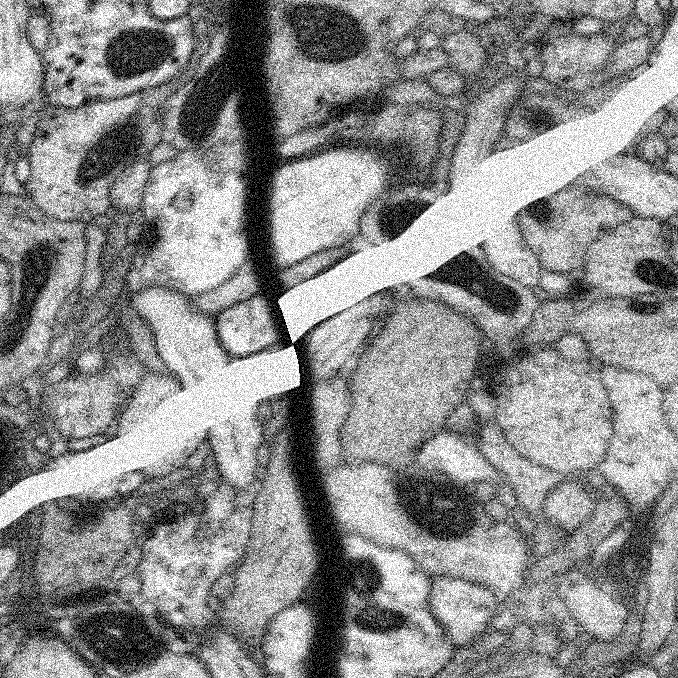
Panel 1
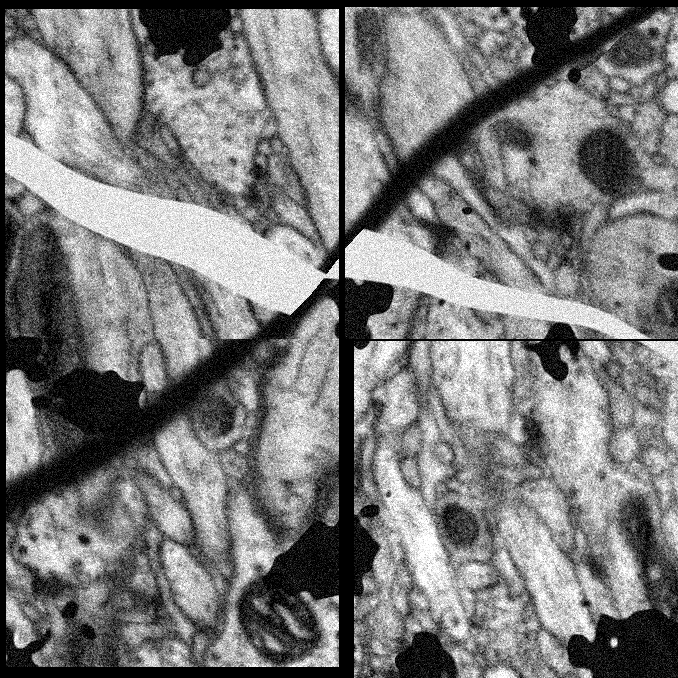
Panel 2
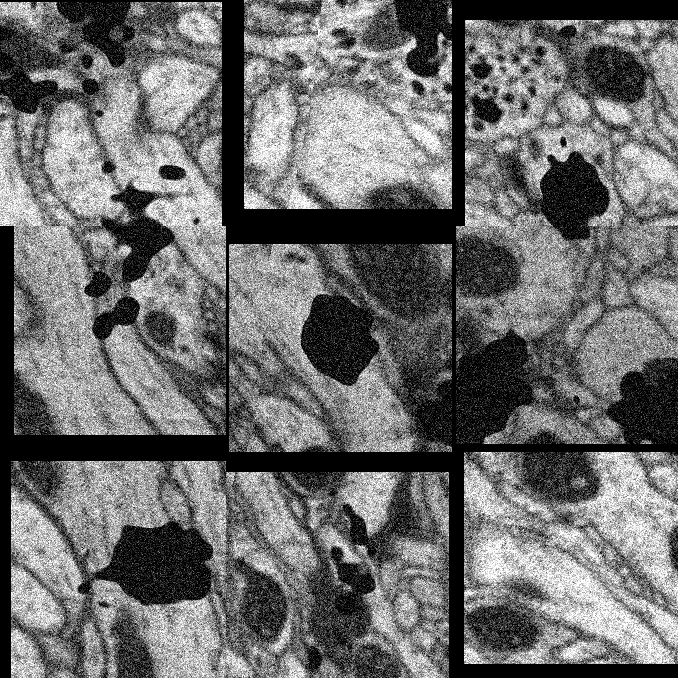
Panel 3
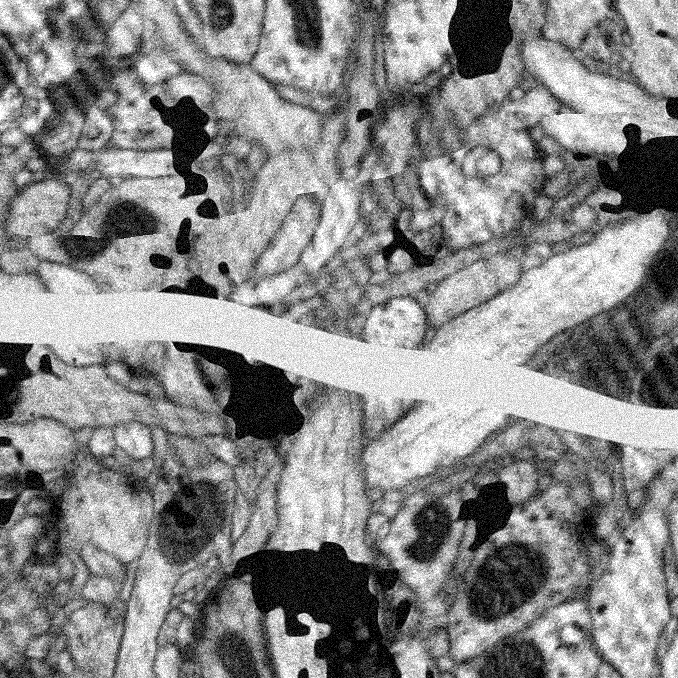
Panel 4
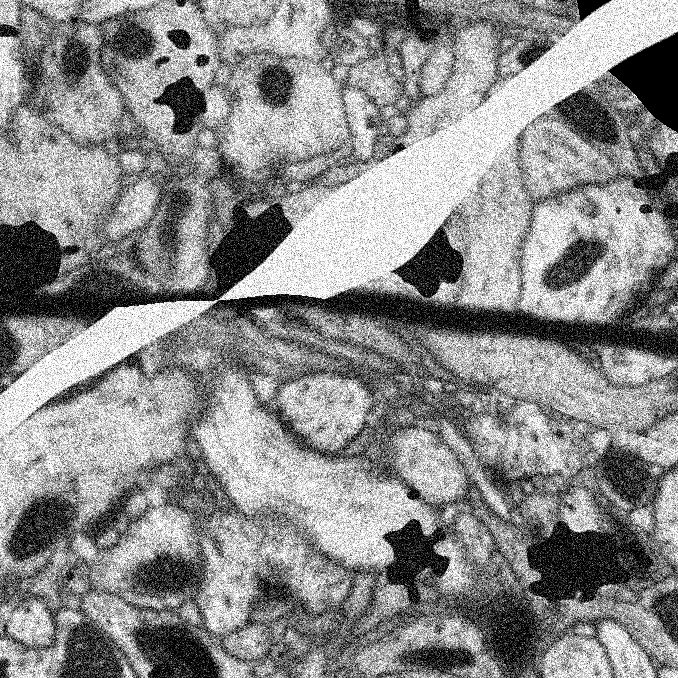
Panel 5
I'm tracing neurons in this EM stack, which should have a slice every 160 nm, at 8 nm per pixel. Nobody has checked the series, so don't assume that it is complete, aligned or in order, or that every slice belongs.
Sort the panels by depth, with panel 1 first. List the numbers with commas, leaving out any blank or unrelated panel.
1, 5, 4, 2, 3

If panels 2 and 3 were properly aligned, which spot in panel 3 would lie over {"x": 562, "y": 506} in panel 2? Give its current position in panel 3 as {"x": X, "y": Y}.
{"x": 621, "y": 566}

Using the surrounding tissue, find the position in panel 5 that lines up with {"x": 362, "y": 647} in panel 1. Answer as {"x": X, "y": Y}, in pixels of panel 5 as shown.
{"x": 609, "y": 268}

